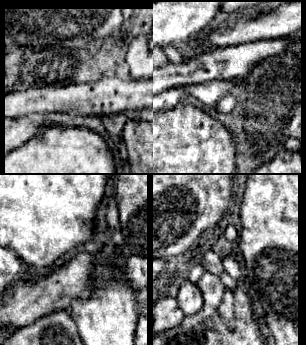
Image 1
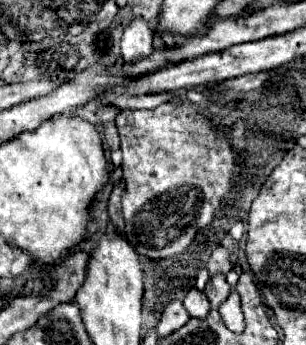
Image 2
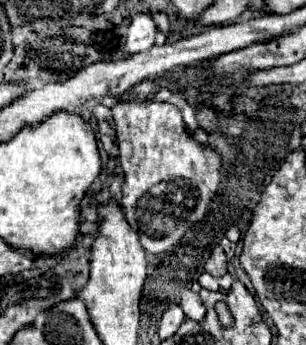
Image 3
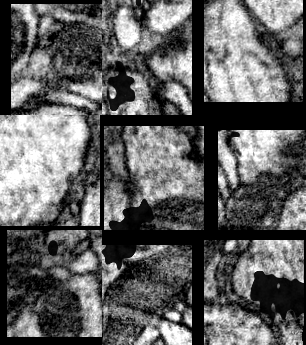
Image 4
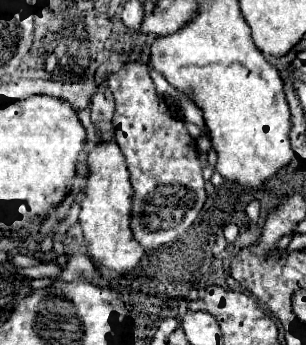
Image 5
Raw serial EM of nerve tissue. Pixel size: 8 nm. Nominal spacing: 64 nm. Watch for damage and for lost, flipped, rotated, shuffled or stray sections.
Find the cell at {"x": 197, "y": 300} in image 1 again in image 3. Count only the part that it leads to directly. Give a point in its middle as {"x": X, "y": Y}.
{"x": 192, "y": 306}

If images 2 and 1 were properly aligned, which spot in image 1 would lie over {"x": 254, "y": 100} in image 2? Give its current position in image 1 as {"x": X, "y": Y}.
{"x": 248, "y": 101}

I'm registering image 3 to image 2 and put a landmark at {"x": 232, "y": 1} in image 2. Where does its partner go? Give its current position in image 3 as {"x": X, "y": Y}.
{"x": 231, "y": 6}

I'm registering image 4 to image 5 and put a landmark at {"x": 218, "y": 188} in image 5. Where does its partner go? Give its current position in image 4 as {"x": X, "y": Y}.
{"x": 235, "y": 203}

